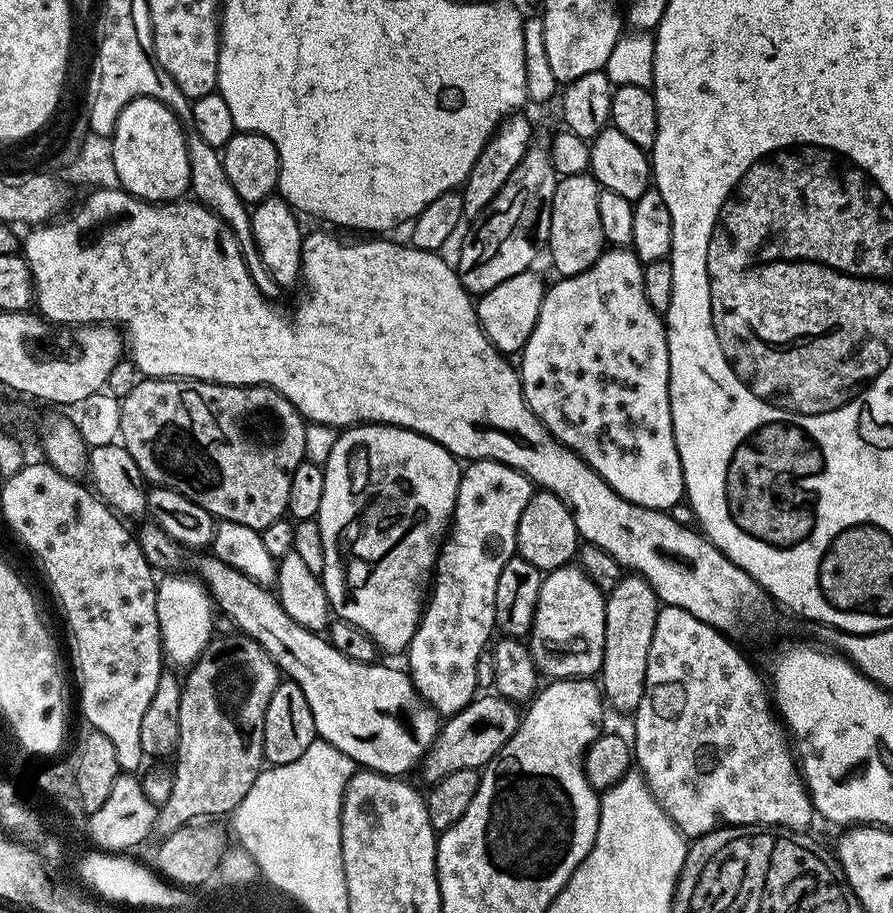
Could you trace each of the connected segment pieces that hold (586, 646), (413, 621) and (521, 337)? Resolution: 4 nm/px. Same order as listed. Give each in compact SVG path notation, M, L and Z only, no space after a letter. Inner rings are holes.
M579 566L555 568L541 579L530 647L536 669L552 680L583 680L599 673L606 638L605 593Z
M361 422L347 430L341 431L334 442L334 450L330 450L330 458L322 466L324 470L324 489L322 490L322 506L318 517L320 524L320 552L324 555L324 572L322 579L328 595L329 609L339 619L358 626L367 636L372 637L377 649L384 652L403 653L414 638L416 627L420 625L421 615L426 607L426 593L429 591L430 577L436 567L436 558L446 539L450 528L452 511L456 509L456 495L460 485L461 465L457 457L446 451L438 442L429 436L423 436L409 428L397 428L395 424L370 424Z
M529 270L514 274L514 278L506 278L506 282L498 282L498 286L483 293L475 301L480 329L499 352L516 354L523 349L524 343L530 338L538 322L545 291L546 283L544 284L543 278L536 273L536 270Z

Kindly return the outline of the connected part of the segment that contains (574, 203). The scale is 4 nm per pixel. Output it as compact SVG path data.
M588 172L557 179L546 245L546 256L552 259L557 277L573 276L590 270L590 266L594 266L594 262L598 262L598 258L606 250L602 218L598 214L601 191L600 183Z

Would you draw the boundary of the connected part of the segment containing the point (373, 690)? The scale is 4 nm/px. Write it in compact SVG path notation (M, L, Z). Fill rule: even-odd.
M213 554L204 555L206 556L200 560L198 579L211 594L215 607L228 616L243 635L258 642L258 646L262 646L262 650L270 654L281 673L291 683L297 684L302 694L306 694L306 702L310 706L310 714L314 714L314 726L319 739L342 750L342 754L349 756L361 769L381 772L383 776L403 777L408 774L404 772L410 771L415 764L417 767L423 761L428 748L436 740L438 714L418 694L418 690L412 685L412 677L403 667L391 668L388 664L380 664L381 662L367 664L354 662L354 658L346 658L346 654L342 654L342 650L338 650L321 633L306 630L306 626L298 626L298 622L294 622L294 618L290 618L286 610L282 610L273 591L239 573Z

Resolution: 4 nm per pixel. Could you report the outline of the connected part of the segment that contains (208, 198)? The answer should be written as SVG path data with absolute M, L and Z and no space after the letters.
M195 130L189 131L186 139L188 141L188 165L190 166L188 183L191 195L196 203L206 206L206 210L210 210L218 218L222 218L222 222L226 222L226 226L230 226L230 230L242 250L246 270L250 270L250 278L254 278L254 286L258 286L258 290L267 300L279 301L282 289L274 282L274 278L270 278L266 266L262 266L262 258L258 254L258 246L254 242L250 206L242 198L238 198L238 190L234 190L230 178L226 178L226 170L220 161L221 153L217 149L211 148L202 138L202 134L198 134Z

